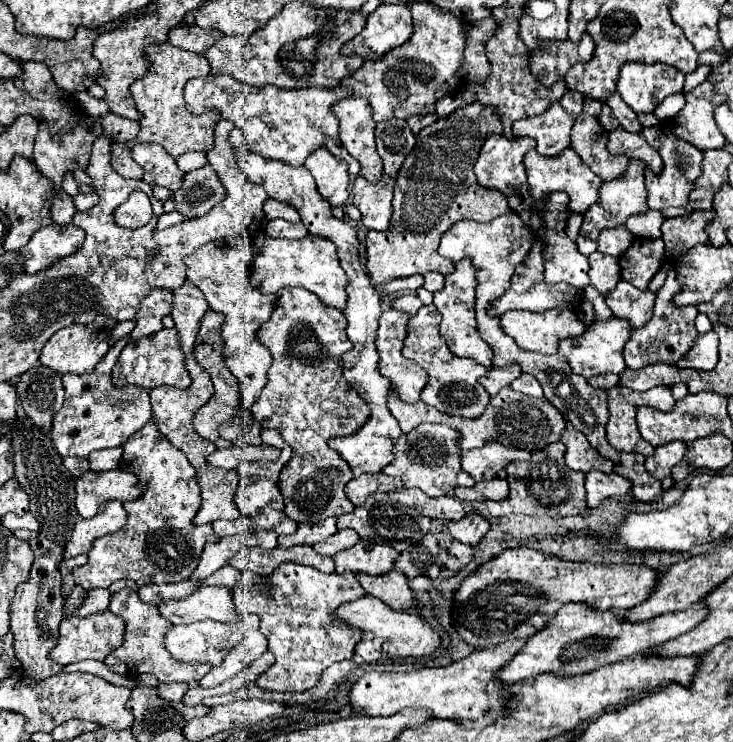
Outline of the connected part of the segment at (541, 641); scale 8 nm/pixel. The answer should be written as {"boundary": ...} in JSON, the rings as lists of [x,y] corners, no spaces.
{"boundary":[[[695,602],[689,610],[663,614],[653,620],[631,624],[631,622],[621,620],[615,612],[597,612],[593,608],[587,608],[585,604],[565,604],[541,630],[537,630],[525,642],[525,646],[511,658],[511,662],[507,662],[507,666],[495,672],[495,678],[499,678],[501,684],[509,686],[509,684],[525,682],[545,672],[551,672],[561,678],[587,674],[605,664],[631,658],[635,654],[645,652],[647,648],[653,648],[657,644],[663,644],[671,638],[677,638],[693,630],[707,616],[707,612],[709,610],[703,602]]]}

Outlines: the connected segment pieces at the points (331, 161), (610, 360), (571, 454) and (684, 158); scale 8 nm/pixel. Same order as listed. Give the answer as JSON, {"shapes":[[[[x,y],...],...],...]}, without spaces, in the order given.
{"shapes":[[[[317,148],[307,156],[305,168],[311,172],[317,184],[317,192],[331,204],[343,206],[349,198],[349,174],[347,164],[335,158],[327,148]]],[[[611,316],[609,320],[595,320],[591,326],[587,326],[587,332],[583,332],[583,336],[563,340],[563,344],[559,344],[559,354],[565,356],[567,364],[571,366],[571,372],[581,374],[587,380],[607,372],[621,374],[621,370],[625,368],[621,352],[629,338],[631,338],[631,324],[627,324],[627,320]]],[[[565,418],[565,430],[561,436],[561,442],[567,446],[565,452],[565,464],[571,470],[579,472],[591,472],[591,470],[601,470],[605,474],[613,472],[613,462],[603,458],[589,442],[587,438],[573,428],[573,424]]],[[[659,122],[651,128],[643,128],[643,132],[647,142],[659,150],[665,166],[659,174],[655,174],[653,170],[645,172],[645,186],[647,186],[647,204],[651,210],[663,210],[663,208],[685,208],[689,204],[689,192],[695,184],[695,178],[701,176],[701,160],[703,160],[703,152],[697,150],[691,144],[685,144],[683,140],[679,140],[677,136],[671,134],[671,130],[667,128],[665,122]]]]}

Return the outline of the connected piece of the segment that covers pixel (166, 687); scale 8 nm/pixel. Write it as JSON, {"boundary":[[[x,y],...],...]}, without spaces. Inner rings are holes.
{"boundary":[[[159,684],[157,686],[157,694],[165,700],[171,700],[171,702],[179,702],[185,694],[185,684]]]}

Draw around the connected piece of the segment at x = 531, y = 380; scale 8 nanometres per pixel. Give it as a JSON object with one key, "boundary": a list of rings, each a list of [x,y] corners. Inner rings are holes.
{"boundary":[[[521,374],[513,384],[511,384],[513,390],[521,392],[521,394],[527,394],[527,396],[533,396],[533,398],[543,398],[543,390],[537,382],[535,376],[531,374]]]}

